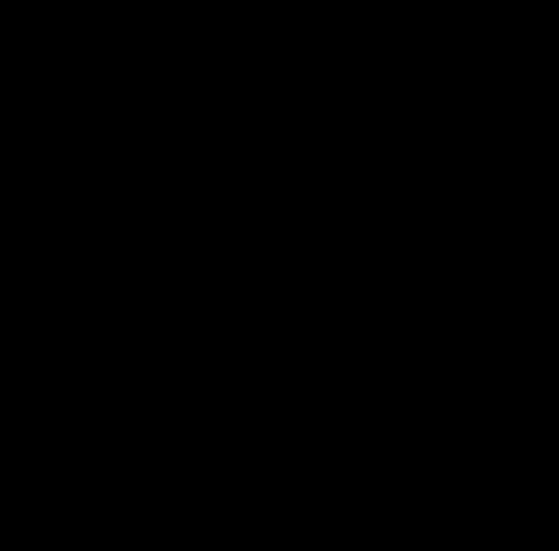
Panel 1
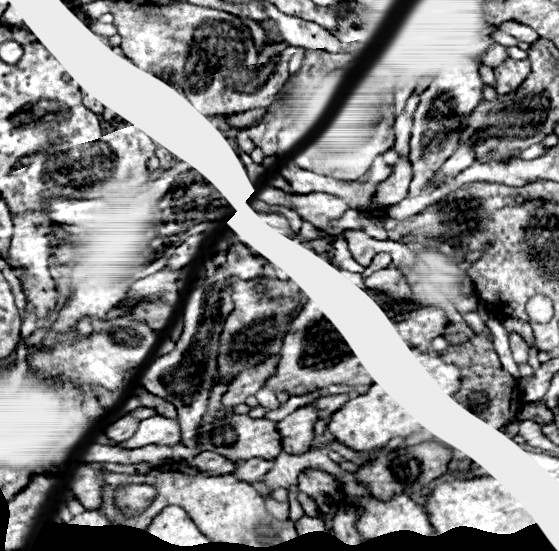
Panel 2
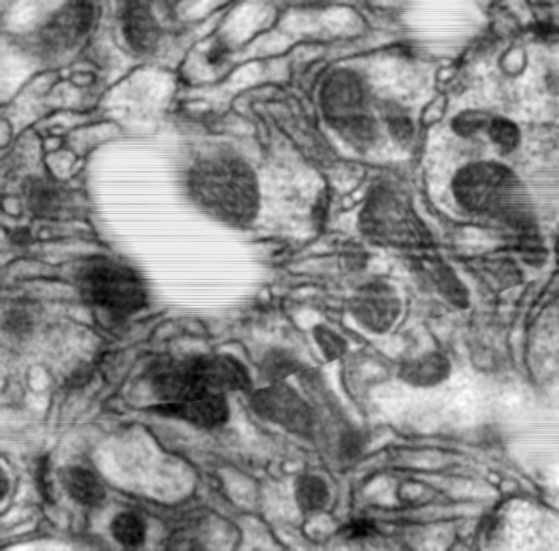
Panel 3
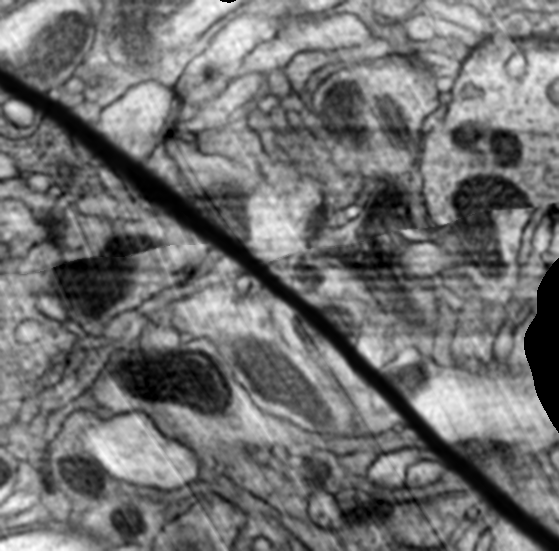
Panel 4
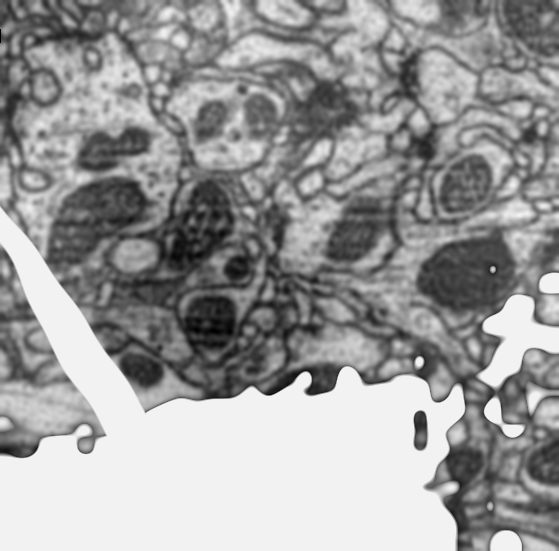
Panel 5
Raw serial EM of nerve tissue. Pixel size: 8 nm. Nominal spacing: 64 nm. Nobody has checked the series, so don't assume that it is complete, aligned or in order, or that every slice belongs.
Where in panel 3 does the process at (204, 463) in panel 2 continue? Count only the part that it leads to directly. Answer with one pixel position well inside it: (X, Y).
(320, 526)

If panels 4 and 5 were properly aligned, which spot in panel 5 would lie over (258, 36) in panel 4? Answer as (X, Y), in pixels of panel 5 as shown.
(347, 47)

